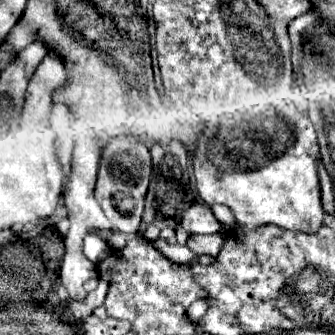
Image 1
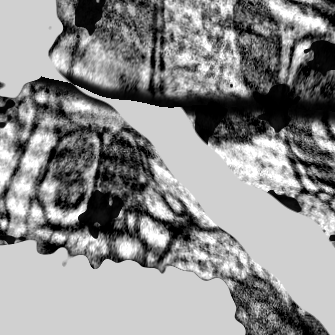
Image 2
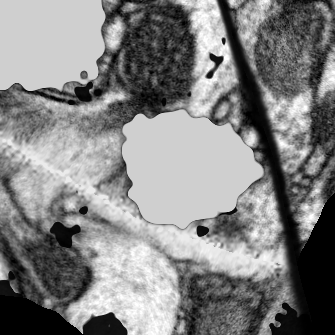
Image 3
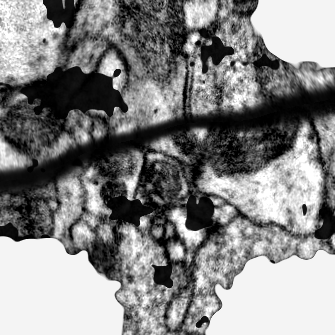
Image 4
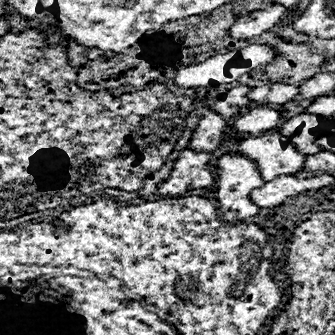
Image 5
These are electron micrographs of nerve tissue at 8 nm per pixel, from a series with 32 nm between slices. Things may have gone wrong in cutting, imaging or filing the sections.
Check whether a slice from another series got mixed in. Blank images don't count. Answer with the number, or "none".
5

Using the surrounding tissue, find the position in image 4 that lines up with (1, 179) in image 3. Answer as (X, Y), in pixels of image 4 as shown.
(102, 50)

